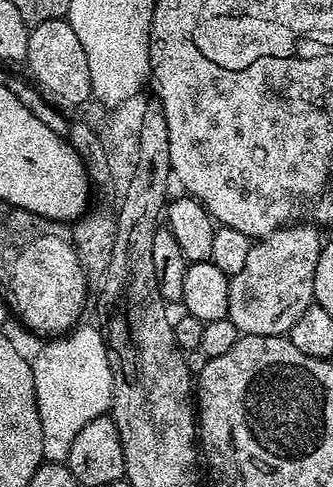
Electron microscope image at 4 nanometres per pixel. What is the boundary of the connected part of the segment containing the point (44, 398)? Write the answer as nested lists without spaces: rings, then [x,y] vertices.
[[[76,327],[61,336],[56,353],[44,345],[31,358],[34,375],[34,395],[38,415],[42,419],[42,451],[45,461],[67,462],[70,446],[78,431],[94,419],[105,416],[112,407],[112,368],[108,362],[108,347],[99,328]]]

